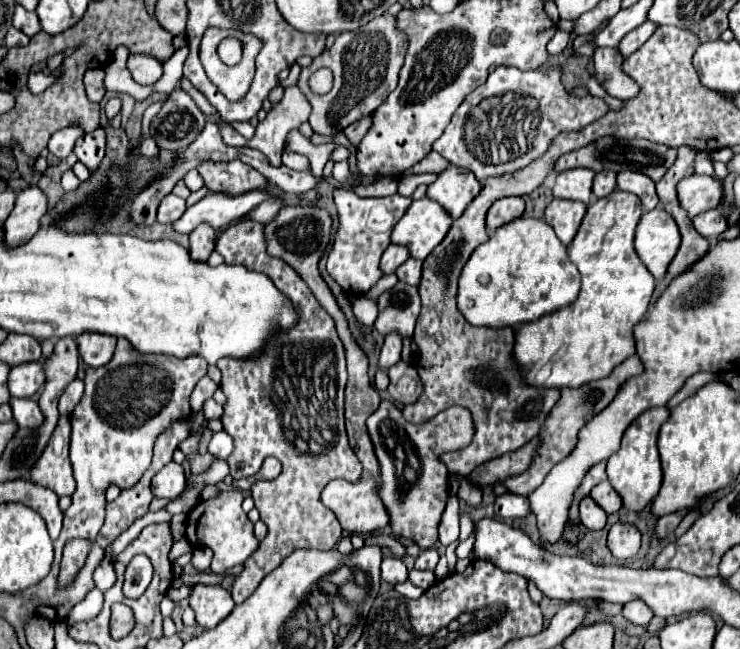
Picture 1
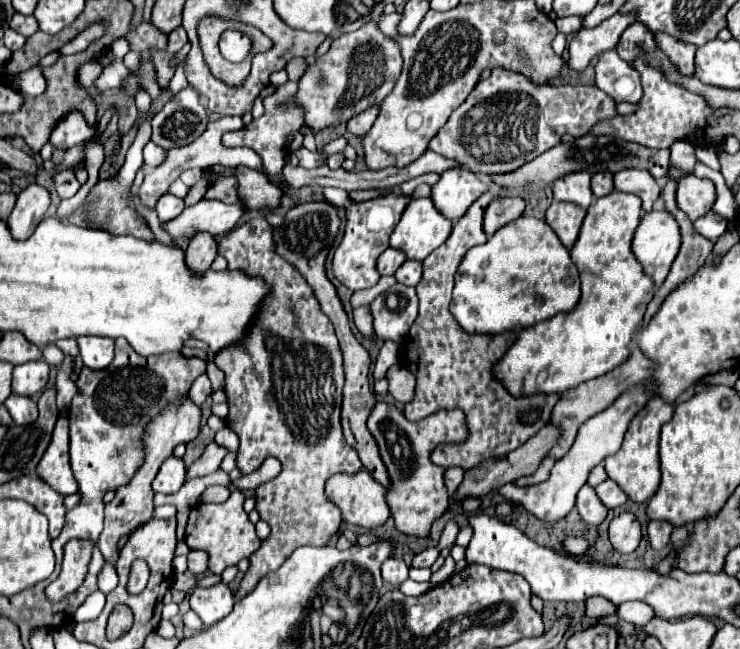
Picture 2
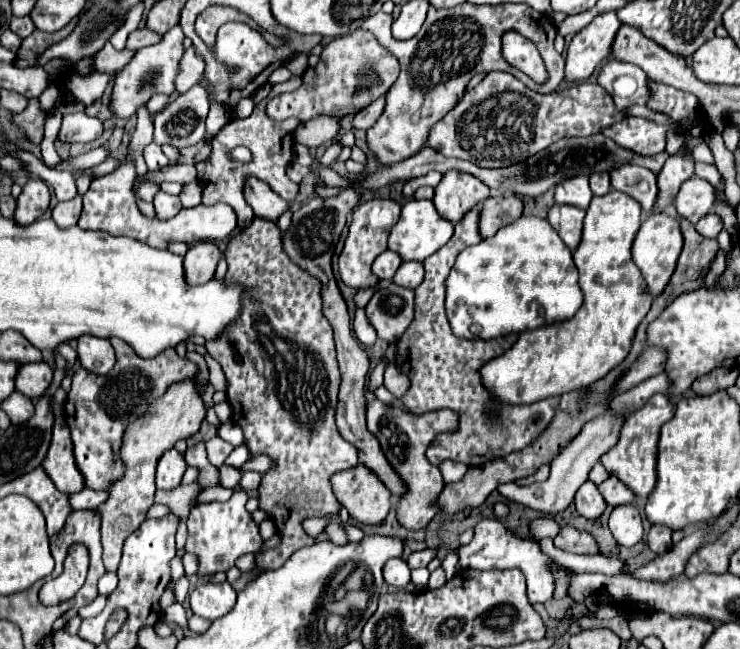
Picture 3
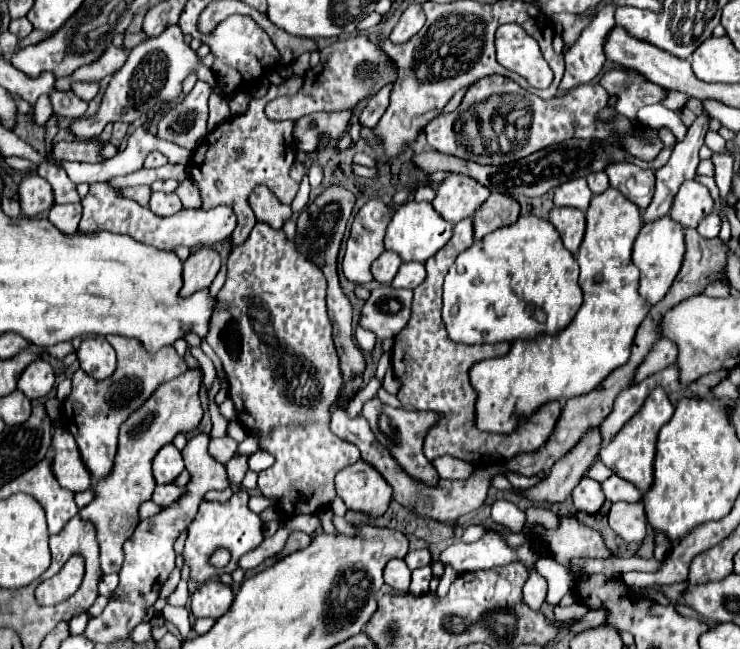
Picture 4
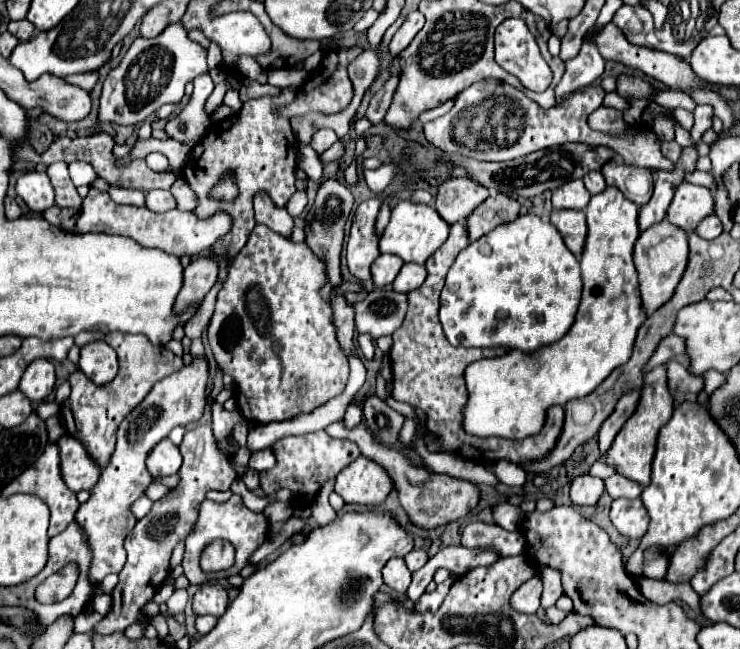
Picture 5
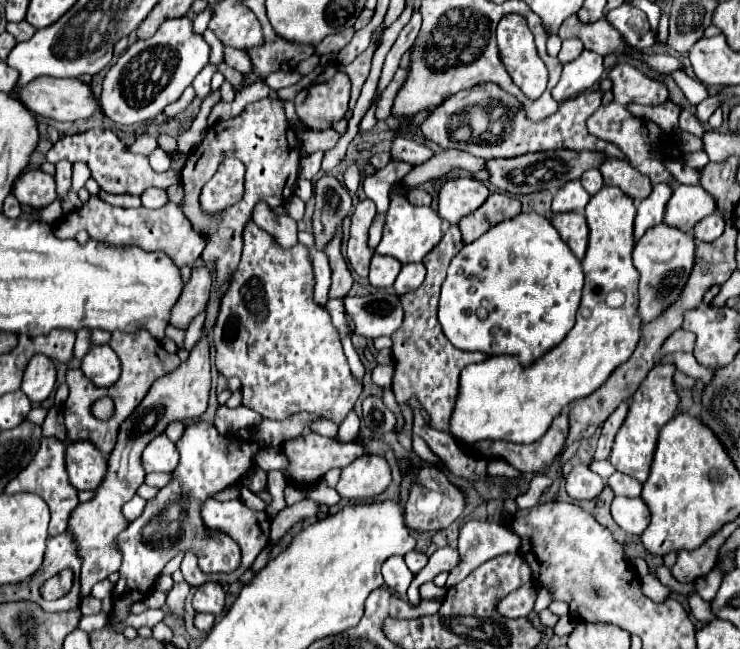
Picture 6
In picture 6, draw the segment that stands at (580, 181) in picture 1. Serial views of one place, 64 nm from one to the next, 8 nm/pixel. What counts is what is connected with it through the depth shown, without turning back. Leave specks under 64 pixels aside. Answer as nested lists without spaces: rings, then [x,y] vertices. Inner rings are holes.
[[[580,180],[568,182],[564,184],[554,200],[552,200],[552,212],[584,212],[586,204],[590,200],[590,194],[584,190],[584,186],[580,184]]]

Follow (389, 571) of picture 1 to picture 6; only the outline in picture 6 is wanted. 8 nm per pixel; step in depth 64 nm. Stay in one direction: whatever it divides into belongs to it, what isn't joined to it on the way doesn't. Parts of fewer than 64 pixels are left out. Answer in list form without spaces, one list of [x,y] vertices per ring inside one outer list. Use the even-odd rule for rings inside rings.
[[[392,556],[382,564],[382,576],[388,588],[396,590],[398,594],[406,594],[410,582],[412,582],[412,572],[408,570],[404,558]]]

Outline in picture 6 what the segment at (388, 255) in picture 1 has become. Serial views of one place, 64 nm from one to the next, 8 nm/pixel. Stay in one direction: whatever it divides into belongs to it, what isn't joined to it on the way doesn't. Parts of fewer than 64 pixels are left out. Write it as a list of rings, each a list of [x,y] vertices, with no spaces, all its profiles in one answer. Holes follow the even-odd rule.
[[[376,254],[370,264],[370,276],[368,276],[370,284],[378,286],[378,288],[390,288],[394,284],[396,276],[400,274],[400,268],[402,268],[402,264],[396,258]]]

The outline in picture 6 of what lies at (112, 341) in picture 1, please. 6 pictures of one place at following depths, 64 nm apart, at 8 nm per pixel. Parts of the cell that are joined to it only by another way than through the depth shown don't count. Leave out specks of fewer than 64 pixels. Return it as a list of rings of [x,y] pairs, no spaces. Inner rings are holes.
[[[92,344],[86,352],[86,356],[82,358],[80,368],[86,374],[86,378],[90,378],[94,384],[106,388],[118,380],[120,360],[108,344],[100,344],[100,346]]]

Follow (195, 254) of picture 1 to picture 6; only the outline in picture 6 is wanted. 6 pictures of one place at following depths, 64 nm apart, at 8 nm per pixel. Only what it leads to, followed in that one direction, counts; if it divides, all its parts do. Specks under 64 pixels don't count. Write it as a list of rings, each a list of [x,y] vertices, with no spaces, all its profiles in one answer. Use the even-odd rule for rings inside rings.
[[[196,266],[192,268],[190,280],[184,286],[178,302],[172,308],[172,316],[170,316],[170,324],[178,326],[178,328],[188,328],[190,320],[200,314],[210,298],[210,288],[212,288],[212,272],[206,266]]]

